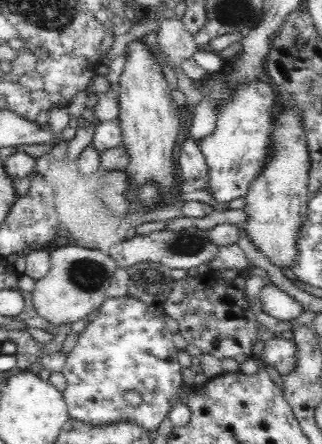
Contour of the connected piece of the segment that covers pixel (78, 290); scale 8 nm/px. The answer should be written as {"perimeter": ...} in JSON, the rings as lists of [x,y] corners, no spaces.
{"perimeter":[[[75,245],[58,247],[50,252],[50,270],[35,284],[32,290],[34,307],[47,322],[51,324],[69,324],[85,318],[97,306],[101,306],[107,297],[105,293],[110,287],[111,279],[118,269],[113,257],[103,254],[101,250],[89,249]]]}

